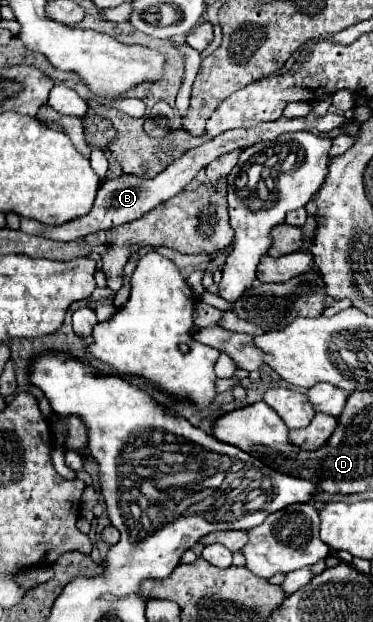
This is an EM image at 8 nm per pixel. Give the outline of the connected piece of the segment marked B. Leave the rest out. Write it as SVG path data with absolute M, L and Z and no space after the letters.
M310 111L306 117L296 117L296 119L288 119L288 117L280 117L272 123L258 123L256 127L250 127L250 129L230 129L230 131L224 131L222 135L206 141L204 145L200 147L194 147L190 151L186 151L180 159L176 159L174 163L170 163L162 173L158 173L156 177L136 177L136 175L120 175L116 179L110 179L106 183L102 183L100 191L98 191L98 197L94 201L94 207L88 215L84 217L78 217L78 219L72 219L68 223L62 223L62 225L44 225L36 219L22 219L20 221L20 231L26 233L26 235L44 235L46 239L52 239L52 241L74 241L74 239L82 239L86 237L88 233L94 233L94 231L102 231L102 229L112 229L116 225L122 225L122 223L128 223L128 221L134 221L134 219L140 219L146 211L154 209L158 203L162 203L164 199L170 199L174 195L178 195L196 175L200 169L204 169L210 161L218 159L220 155L224 153L230 153L234 149L240 149L240 147L250 147L254 143L260 143L260 141L268 141L268 139L276 139L280 137L282 133L290 133L290 131L300 131L300 129L318 129L318 131L330 131L330 129L336 129L336 127L346 127L354 121L348 121L344 115L340 113L326 113L326 115L316 115L314 111Z

